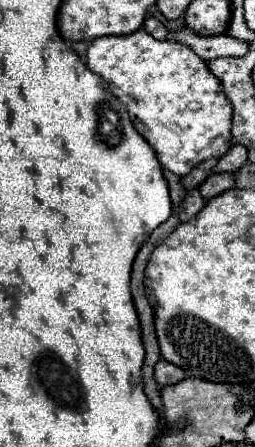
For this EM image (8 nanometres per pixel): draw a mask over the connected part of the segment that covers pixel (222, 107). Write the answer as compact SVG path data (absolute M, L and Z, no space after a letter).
M138 29L138 31L130 33L130 35L110 35L110 37L98 37L98 39L94 39L94 41L90 43L90 47L88 47L86 57L88 57L86 65L88 65L94 73L98 73L98 75L108 83L110 91L126 105L134 127L136 127L138 133L144 135L146 141L156 149L158 159L160 159L160 163L164 165L164 169L172 171L172 173L178 175L178 177L184 177L184 175L190 173L190 169L196 167L200 161L220 159L220 157L230 149L230 145L232 145L232 133L230 133L230 127L232 127L232 103L230 103L228 97L224 95L218 77L212 75L212 71L210 71L208 65L206 65L206 61L202 61L200 57L196 57L196 53L192 53L192 49L188 49L188 45L180 45L178 41L158 41L158 39L154 39L150 33L146 33L146 29Z

